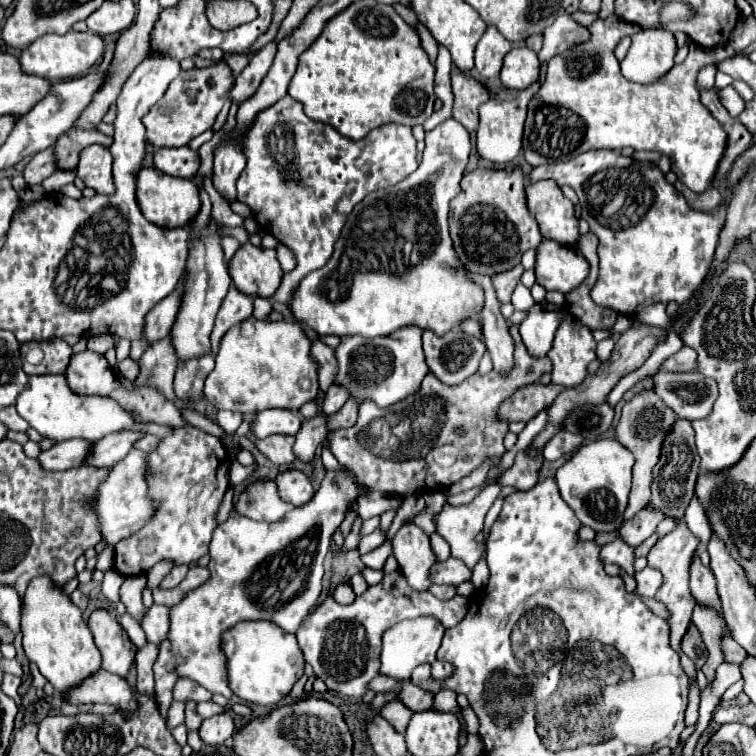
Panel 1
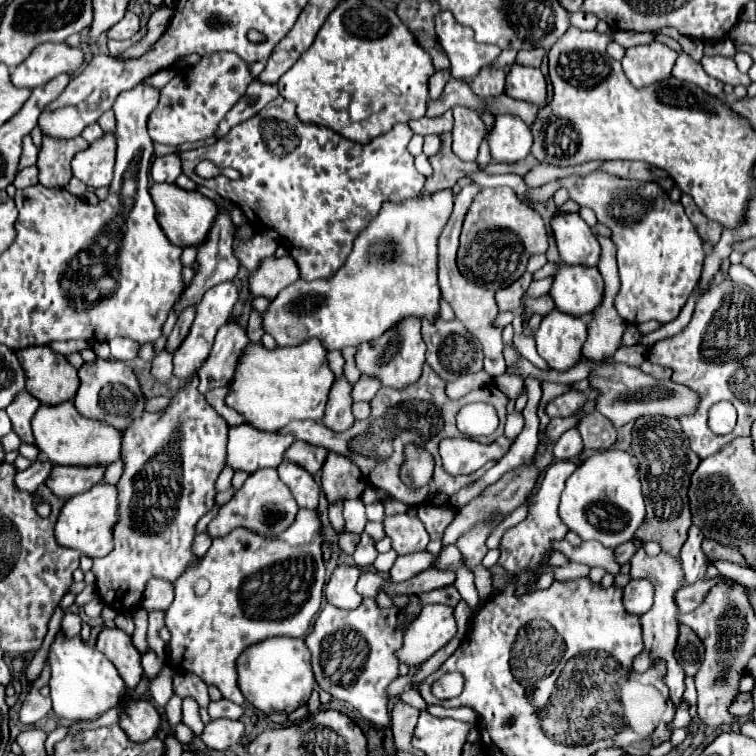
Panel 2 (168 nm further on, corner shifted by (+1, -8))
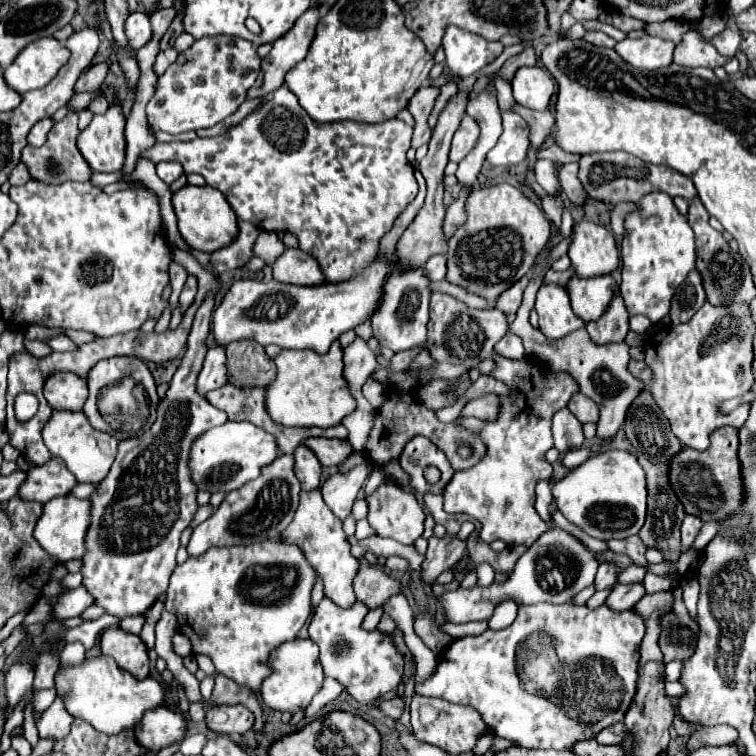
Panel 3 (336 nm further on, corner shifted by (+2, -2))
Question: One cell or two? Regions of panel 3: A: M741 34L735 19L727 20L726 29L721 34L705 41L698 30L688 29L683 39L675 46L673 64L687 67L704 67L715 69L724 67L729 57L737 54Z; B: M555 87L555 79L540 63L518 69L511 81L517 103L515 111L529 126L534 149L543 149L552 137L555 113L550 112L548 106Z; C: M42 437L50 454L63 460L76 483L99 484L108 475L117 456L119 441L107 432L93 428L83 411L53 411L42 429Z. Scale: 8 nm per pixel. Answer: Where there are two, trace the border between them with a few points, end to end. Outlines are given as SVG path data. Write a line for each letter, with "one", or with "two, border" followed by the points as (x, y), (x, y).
A: two, border (708, 43), (722, 55), (728, 57)
B: two, border (517, 105), (533, 109), (548, 111)
C: one

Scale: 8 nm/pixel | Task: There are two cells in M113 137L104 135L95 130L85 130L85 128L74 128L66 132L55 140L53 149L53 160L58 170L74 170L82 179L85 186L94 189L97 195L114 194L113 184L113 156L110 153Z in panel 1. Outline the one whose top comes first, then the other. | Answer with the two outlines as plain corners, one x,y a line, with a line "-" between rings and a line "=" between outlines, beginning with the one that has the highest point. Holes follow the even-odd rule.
74,128
66,132
55,140
53,149
53,160
58,170
74,170
79,160
81,150
91,144
101,144
101,146
111,146
113,137
104,135
95,130
85,130
85,128
=
101,144
86,146
81,150
75,168
85,186
94,189
97,195
114,194
113,156
109,147

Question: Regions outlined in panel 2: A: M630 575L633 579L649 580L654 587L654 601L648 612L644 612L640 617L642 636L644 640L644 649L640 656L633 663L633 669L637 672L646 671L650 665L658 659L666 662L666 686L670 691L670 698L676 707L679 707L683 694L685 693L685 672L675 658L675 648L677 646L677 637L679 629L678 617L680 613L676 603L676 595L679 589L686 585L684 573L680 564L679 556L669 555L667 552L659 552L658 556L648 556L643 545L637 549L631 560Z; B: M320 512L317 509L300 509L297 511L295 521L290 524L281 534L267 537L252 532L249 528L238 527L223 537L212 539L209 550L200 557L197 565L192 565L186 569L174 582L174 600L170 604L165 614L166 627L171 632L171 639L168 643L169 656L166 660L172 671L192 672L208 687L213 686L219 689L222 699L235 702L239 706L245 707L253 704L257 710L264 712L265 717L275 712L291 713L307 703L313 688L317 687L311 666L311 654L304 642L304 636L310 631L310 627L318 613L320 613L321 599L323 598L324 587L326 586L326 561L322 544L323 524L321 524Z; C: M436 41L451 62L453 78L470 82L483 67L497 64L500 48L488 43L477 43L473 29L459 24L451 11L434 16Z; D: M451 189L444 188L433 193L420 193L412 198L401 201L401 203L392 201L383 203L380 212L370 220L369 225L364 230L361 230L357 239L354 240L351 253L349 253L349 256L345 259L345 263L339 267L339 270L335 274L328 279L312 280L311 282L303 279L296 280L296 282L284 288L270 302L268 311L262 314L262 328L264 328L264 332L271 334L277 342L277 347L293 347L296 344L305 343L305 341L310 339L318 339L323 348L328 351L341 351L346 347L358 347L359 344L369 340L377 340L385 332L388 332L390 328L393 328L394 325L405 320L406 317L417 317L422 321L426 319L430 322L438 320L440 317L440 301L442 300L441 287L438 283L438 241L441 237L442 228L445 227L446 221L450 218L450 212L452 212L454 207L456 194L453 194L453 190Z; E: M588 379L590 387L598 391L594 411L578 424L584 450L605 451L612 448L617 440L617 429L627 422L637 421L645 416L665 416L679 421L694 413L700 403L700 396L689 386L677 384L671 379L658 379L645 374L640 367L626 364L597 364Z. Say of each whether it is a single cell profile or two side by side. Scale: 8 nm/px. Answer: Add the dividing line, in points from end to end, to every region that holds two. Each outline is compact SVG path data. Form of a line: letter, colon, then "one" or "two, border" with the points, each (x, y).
A: one
B: two, border (303, 639), (289, 635), (270, 636), (252, 643), (236, 658), (237, 686), (247, 705)
C: one
D: one
E: two, border (594, 411), (599, 411), (616, 429)

